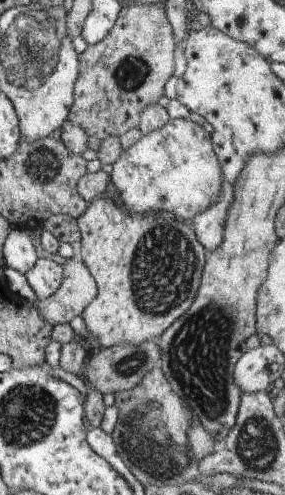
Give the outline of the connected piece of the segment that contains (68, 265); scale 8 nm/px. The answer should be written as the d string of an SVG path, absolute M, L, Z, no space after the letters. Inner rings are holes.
M73 257L65 259L62 265L63 279L59 289L53 295L46 298L41 298L37 310L39 315L49 323L55 324L69 324L70 321L82 315L82 311L93 301L98 294L98 287L95 279L91 275L87 266Z

